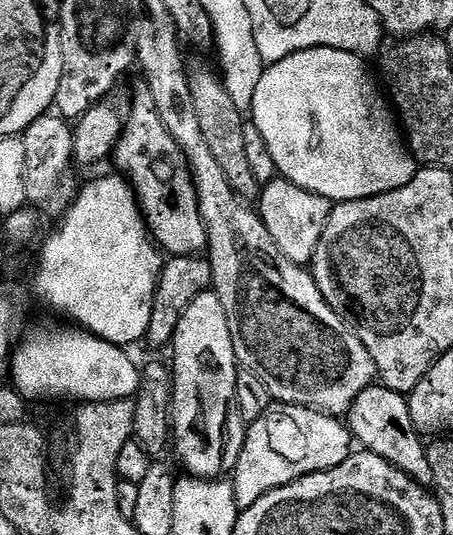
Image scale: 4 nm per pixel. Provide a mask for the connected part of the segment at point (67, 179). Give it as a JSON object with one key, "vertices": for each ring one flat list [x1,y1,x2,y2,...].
{"vertices":[[46,115,35,119,23,134,27,151,25,168,25,200,38,214,60,219,77,198,79,181,73,178,74,126,60,115]]}

